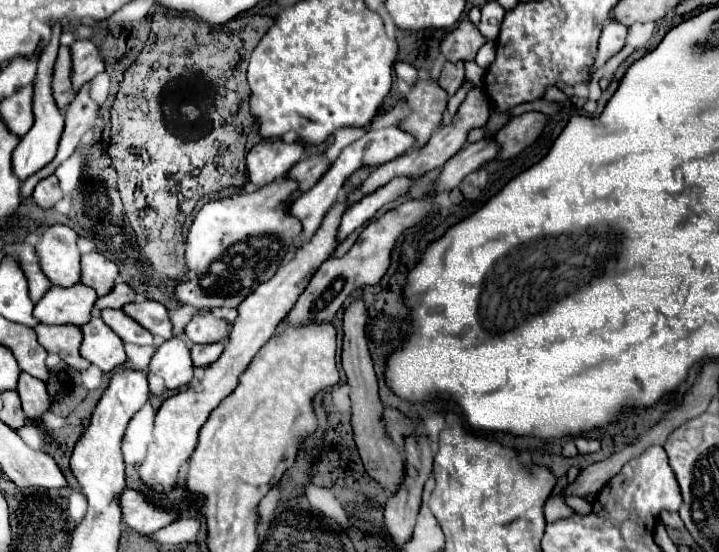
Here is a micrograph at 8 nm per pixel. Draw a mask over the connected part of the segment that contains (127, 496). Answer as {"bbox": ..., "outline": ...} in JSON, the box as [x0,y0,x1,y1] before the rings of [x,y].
{"bbox":[120,489,176,535],"outline":[[[124,489],[124,493],[120,495],[120,509],[124,529],[136,531],[140,535],[152,535],[154,531],[166,527],[176,519],[174,511],[156,507],[142,493],[132,489]]]}

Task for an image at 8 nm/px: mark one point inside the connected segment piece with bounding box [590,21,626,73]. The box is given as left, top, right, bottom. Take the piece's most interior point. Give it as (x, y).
(612, 39)

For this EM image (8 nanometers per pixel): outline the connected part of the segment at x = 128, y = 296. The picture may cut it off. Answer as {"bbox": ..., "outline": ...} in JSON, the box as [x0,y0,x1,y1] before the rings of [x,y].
{"bbox":[94,283,134,311],"outline":[[[116,283],[108,295],[96,299],[94,311],[102,311],[102,309],[106,309],[106,307],[120,309],[122,305],[126,305],[126,303],[130,303],[130,301],[134,301],[134,291],[132,291],[126,283]]]}

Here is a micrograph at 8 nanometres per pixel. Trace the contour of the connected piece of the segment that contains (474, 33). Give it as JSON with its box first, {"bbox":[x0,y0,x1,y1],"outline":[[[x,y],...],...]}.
{"bbox":[440,21,486,63],"outline":[[[460,21],[458,27],[448,33],[440,45],[444,57],[452,63],[474,61],[478,49],[486,43],[486,37],[470,21]]]}

